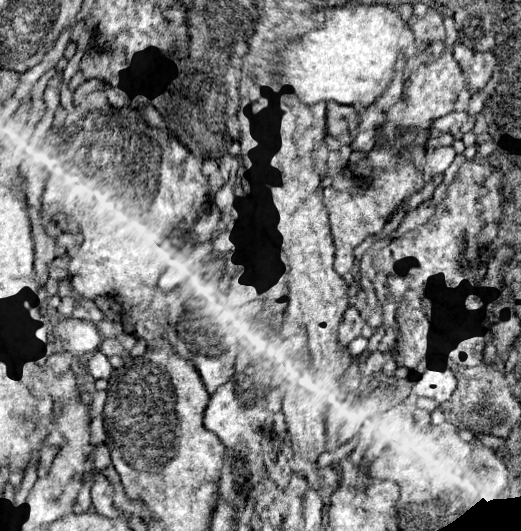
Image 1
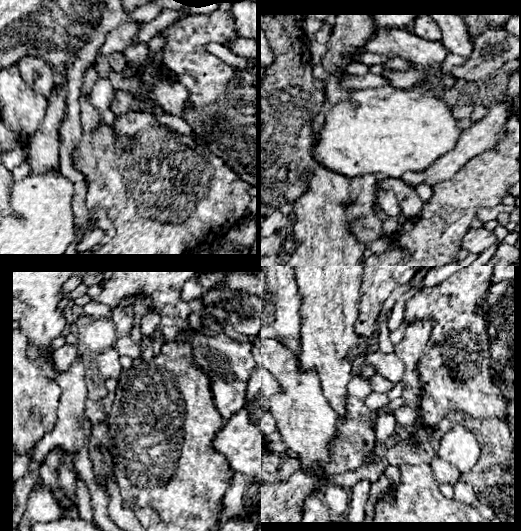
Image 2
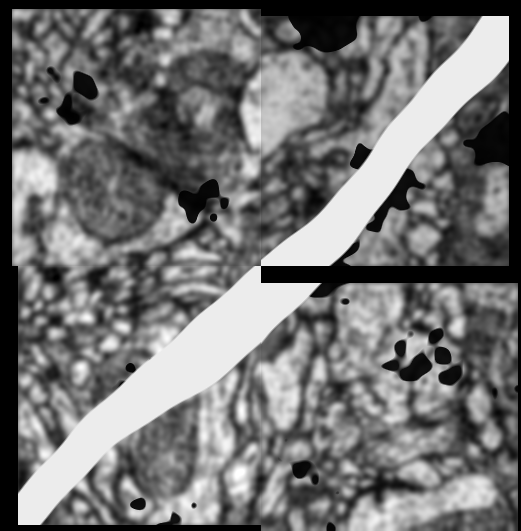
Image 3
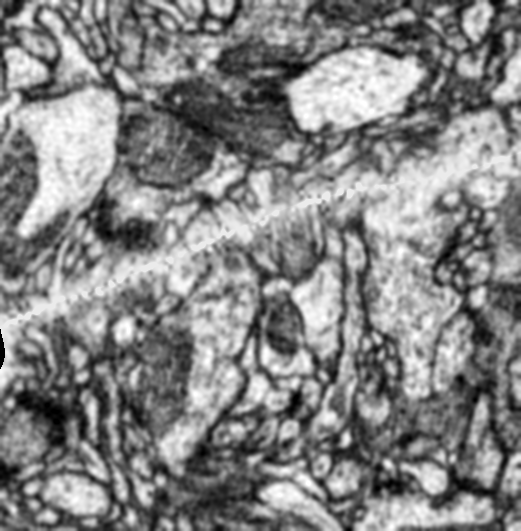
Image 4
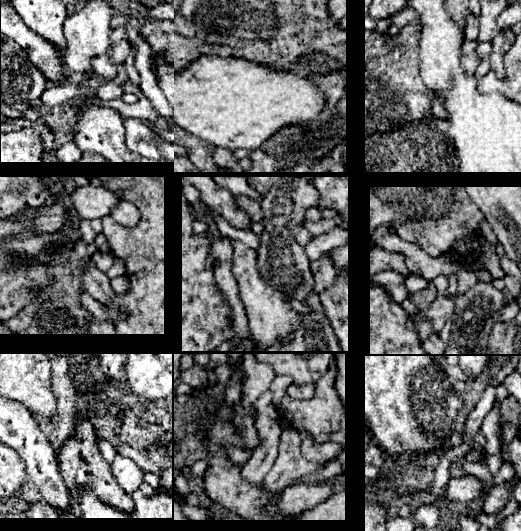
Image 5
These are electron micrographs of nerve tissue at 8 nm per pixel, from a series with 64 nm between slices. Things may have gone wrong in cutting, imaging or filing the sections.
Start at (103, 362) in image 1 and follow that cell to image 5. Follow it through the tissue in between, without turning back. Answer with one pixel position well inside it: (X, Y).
(472, 361)

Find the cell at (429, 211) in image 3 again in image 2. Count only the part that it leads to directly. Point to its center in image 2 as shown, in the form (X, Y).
(486, 214)

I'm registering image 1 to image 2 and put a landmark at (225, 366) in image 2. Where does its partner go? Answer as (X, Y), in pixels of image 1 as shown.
(211, 343)

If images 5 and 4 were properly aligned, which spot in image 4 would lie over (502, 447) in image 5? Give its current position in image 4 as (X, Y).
(94, 422)

